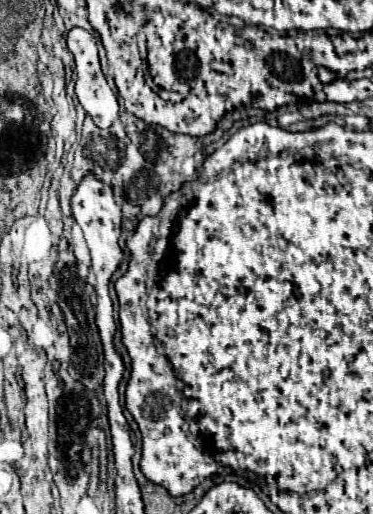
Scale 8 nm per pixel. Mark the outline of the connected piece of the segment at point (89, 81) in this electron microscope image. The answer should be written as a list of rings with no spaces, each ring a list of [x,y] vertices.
[[[73,28],[67,36],[67,47],[74,53],[76,69],[78,69],[78,81],[76,81],[76,95],[80,105],[86,109],[86,113],[94,119],[94,123],[101,129],[109,128],[118,119],[118,99],[114,91],[108,87],[106,77],[100,69],[98,61],[98,47],[93,36],[82,28]]]

